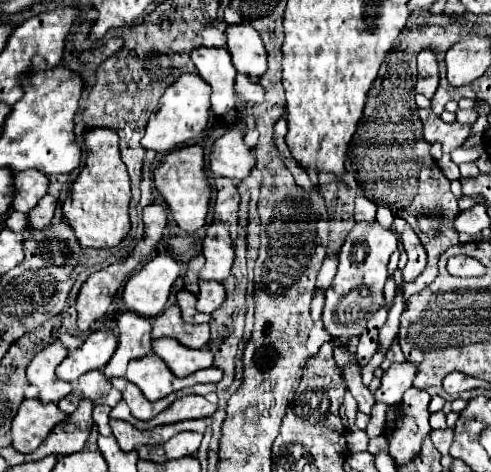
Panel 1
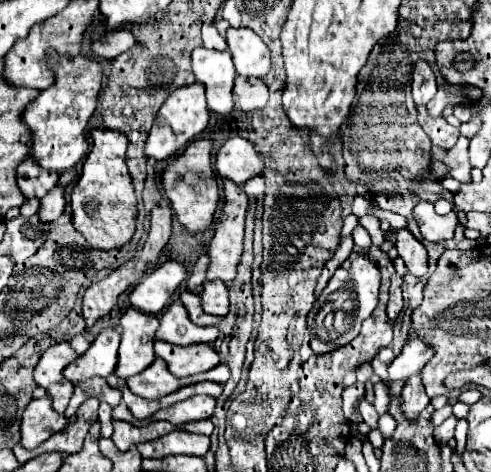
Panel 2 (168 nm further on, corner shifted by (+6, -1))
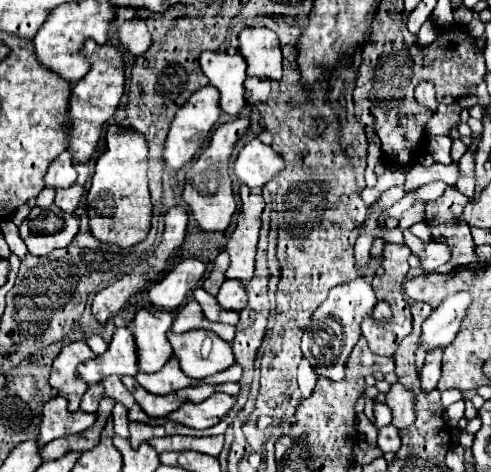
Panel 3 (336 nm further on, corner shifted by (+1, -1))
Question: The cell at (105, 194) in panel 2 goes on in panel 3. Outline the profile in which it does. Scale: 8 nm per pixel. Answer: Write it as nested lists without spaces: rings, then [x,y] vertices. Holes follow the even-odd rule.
[[[117,124],[107,128],[105,150],[97,158],[91,188],[87,192],[87,214],[91,234],[101,242],[113,242],[121,248],[139,244],[151,228],[151,200],[145,170],[145,140],[131,128]]]

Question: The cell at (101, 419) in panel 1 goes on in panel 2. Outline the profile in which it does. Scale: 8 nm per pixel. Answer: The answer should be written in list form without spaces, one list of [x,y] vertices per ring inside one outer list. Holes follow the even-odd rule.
[[[102,402],[100,410],[98,410],[98,418],[102,422],[102,436],[110,438],[112,436],[112,406]]]

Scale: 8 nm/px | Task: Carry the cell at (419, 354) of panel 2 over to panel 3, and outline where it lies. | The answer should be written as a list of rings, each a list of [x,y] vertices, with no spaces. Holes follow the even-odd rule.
[[[461,292],[455,296],[447,296],[437,310],[431,312],[431,316],[423,322],[423,332],[419,336],[419,346],[427,352],[445,348],[453,342],[459,324],[465,316],[465,310],[469,306],[469,294]]]

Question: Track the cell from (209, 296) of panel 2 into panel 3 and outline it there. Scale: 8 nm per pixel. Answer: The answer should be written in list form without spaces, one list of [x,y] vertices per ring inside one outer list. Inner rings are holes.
[[[225,280],[217,292],[217,302],[225,310],[235,310],[239,312],[247,304],[247,294],[245,286],[237,280]]]

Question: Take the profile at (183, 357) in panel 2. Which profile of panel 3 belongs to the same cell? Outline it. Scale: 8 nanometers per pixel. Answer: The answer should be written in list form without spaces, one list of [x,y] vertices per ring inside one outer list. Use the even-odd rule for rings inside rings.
[[[193,330],[185,334],[169,332],[167,340],[181,370],[195,380],[221,372],[235,362],[231,346],[209,330]]]

